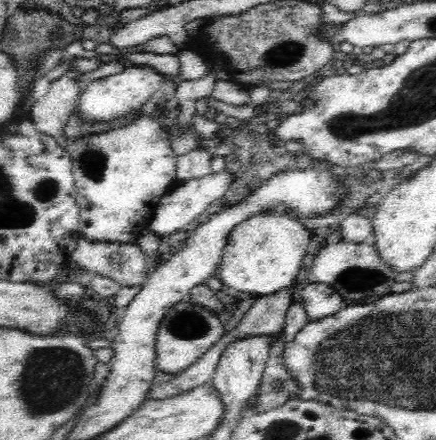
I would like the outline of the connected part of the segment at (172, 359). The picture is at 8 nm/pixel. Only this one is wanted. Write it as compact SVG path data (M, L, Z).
M193 301L176 303L165 311L156 337L155 367L163 372L182 372L201 358L225 333L217 313Z

